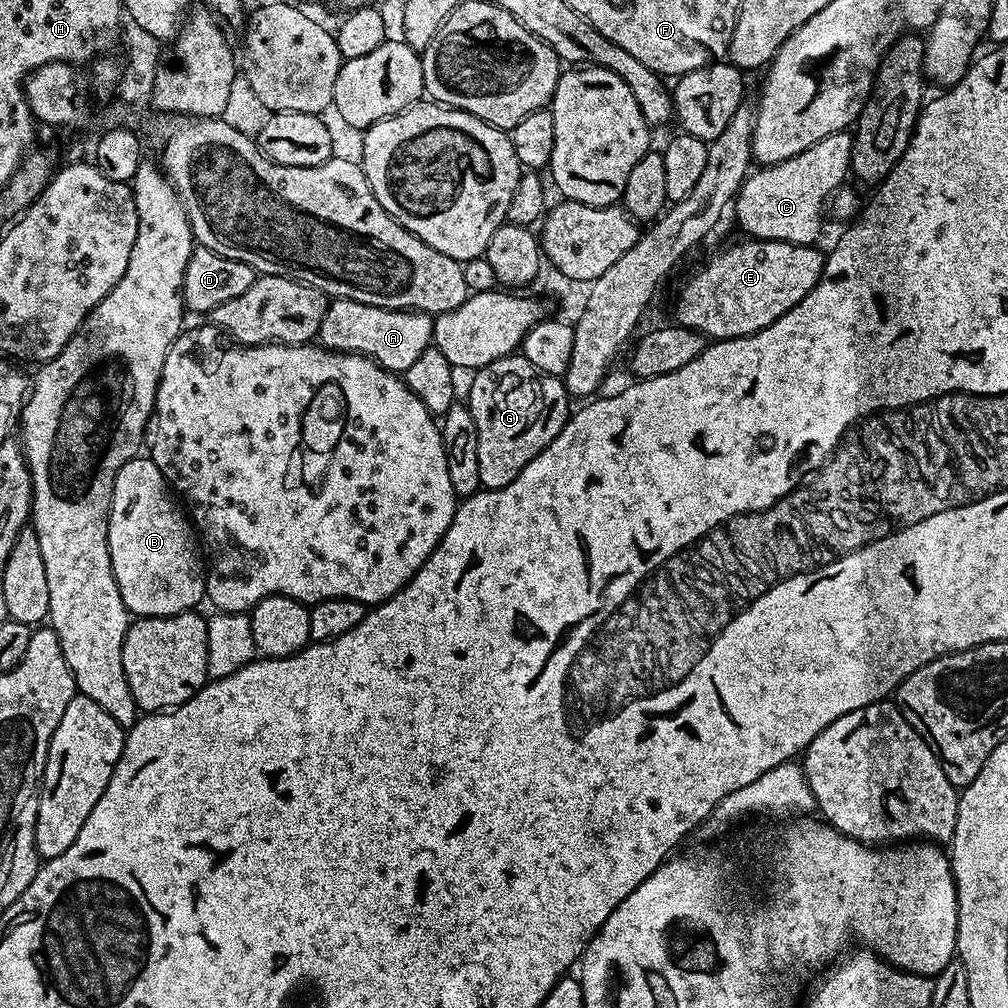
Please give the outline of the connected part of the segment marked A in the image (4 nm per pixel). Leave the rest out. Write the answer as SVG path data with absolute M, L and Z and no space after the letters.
M333 299L322 318L319 343L333 352L369 356L387 370L402 374L432 344L433 317L403 308L379 308L353 300Z

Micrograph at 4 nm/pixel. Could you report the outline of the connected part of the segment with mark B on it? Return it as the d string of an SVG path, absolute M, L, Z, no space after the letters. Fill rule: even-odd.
M137 454L132 459L127 460L122 466L122 470L118 470L118 474L114 478L114 490L112 491L112 505L108 511L108 549L110 550L110 562L114 570L114 578L118 582L118 594L122 594L122 602L127 606L129 613L133 617L143 618L146 616L177 616L179 612L191 612L197 607L199 600L203 601L206 596L206 560L200 557L201 545L198 543L197 533L194 531L194 525L186 515L185 509L178 503L177 497L174 495L173 489L170 487L168 480L162 474L162 470L158 470L158 466L154 466L151 458L144 454Z

